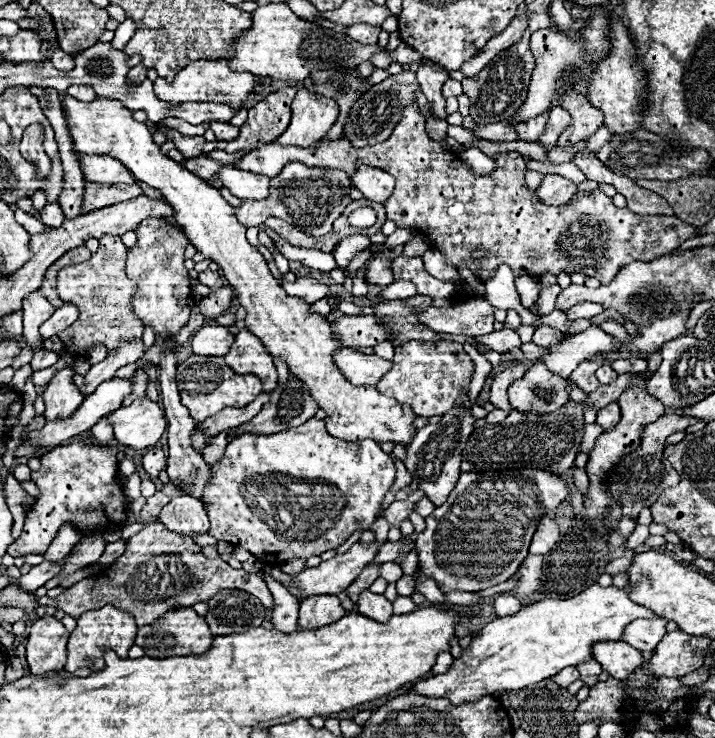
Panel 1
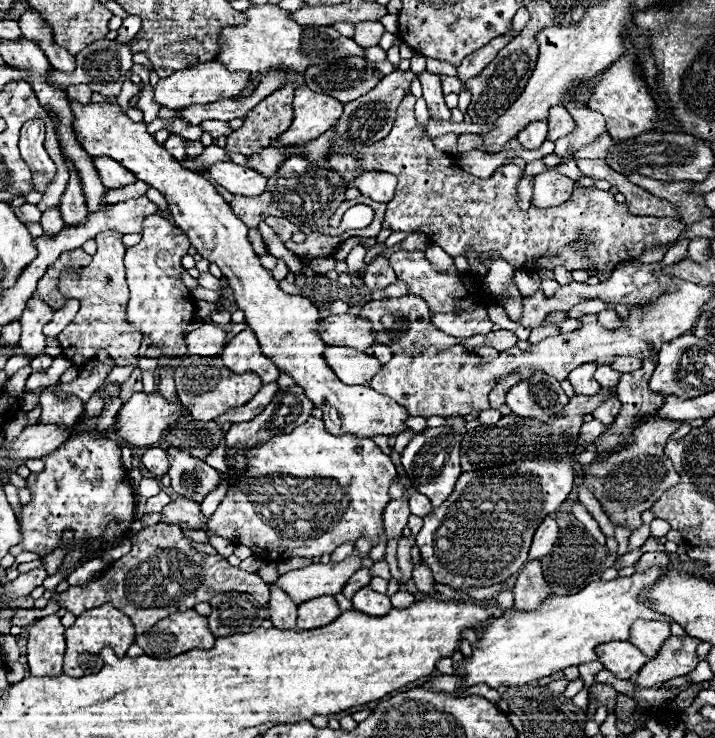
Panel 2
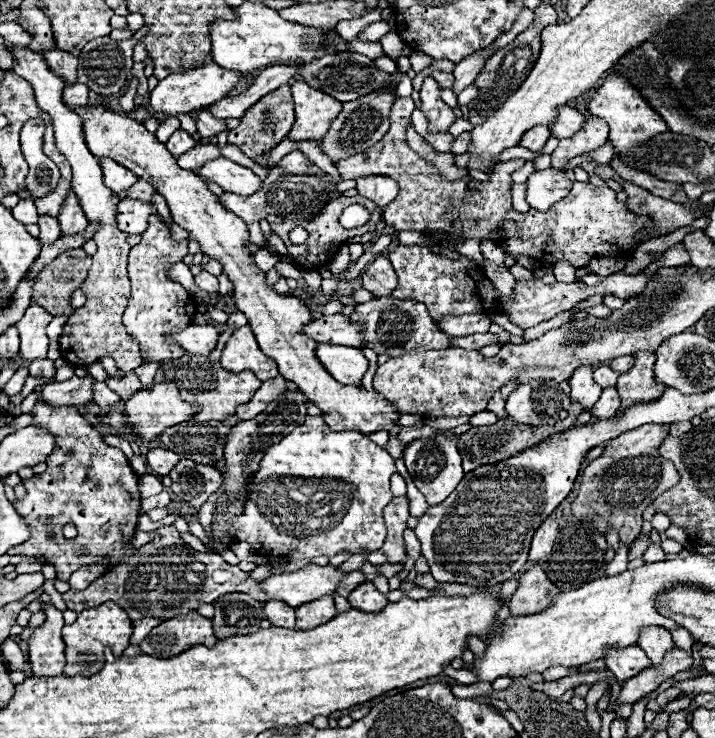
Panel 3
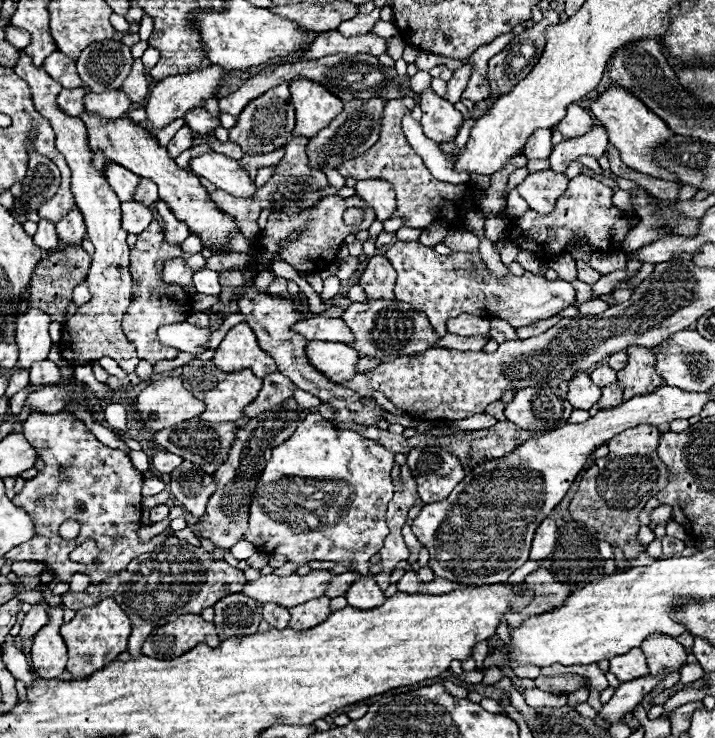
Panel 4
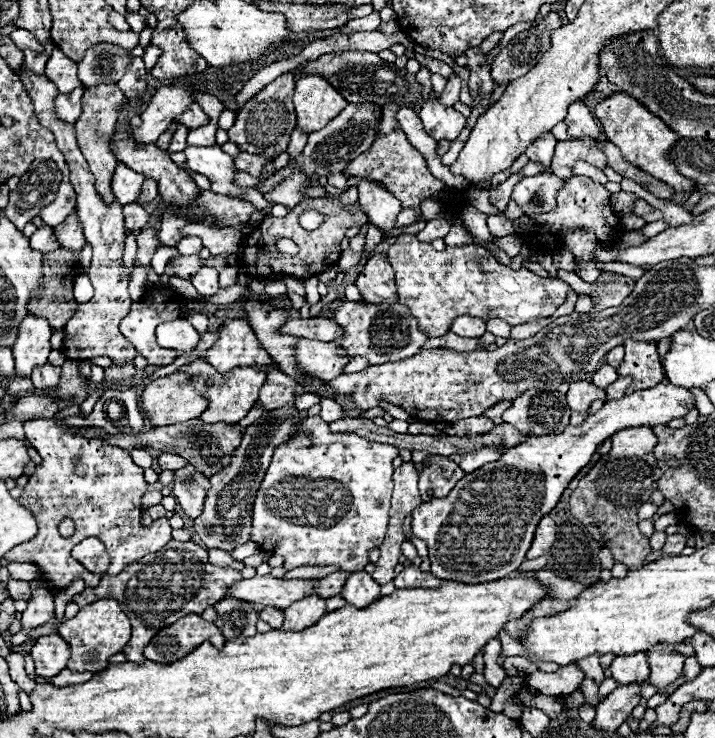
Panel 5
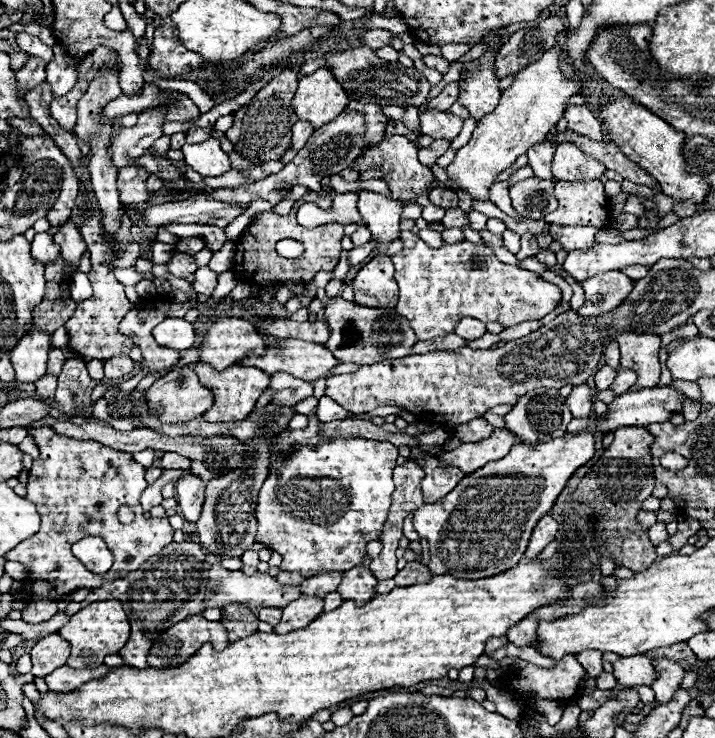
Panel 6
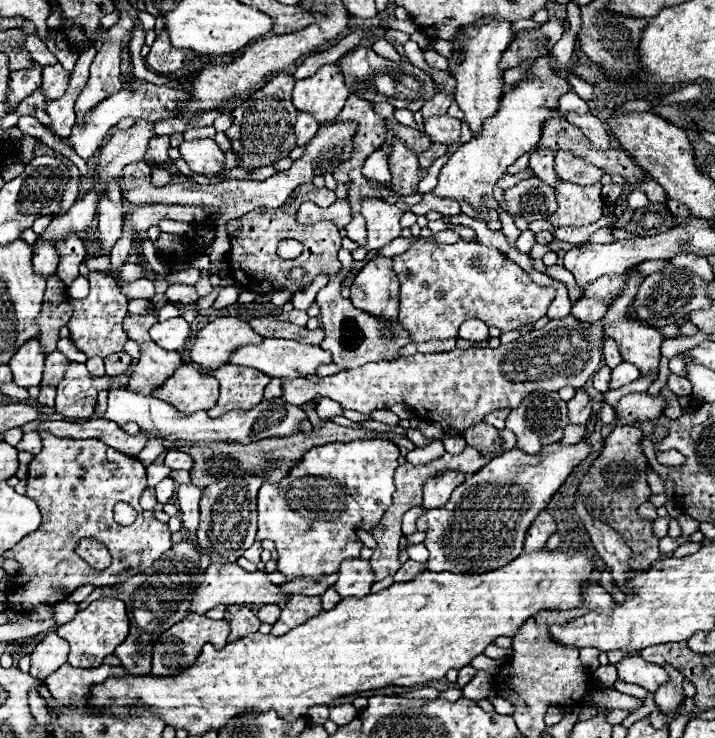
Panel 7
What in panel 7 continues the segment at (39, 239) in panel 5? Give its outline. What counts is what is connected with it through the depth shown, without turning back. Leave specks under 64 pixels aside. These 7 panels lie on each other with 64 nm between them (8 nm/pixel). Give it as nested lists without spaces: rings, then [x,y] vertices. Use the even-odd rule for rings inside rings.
[[[44,240],[36,242],[36,250],[34,250],[34,270],[38,274],[42,274],[44,278],[48,278],[50,274],[56,272],[58,266],[58,252],[54,244],[44,244]]]

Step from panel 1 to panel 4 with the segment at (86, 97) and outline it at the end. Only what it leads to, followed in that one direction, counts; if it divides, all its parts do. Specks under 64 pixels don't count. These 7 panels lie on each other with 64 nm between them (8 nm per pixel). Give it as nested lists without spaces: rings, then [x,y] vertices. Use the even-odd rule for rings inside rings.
[[[83,86],[62,89],[62,92],[58,94],[58,104],[60,108],[68,114],[68,116],[80,116],[84,112],[84,97],[86,90]]]

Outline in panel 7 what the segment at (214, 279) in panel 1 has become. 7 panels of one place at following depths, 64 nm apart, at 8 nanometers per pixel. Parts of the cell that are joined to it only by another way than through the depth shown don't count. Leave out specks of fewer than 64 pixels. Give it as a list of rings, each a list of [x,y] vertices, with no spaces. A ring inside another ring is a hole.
[[[200,270],[200,280],[194,284],[198,290],[198,296],[206,296],[212,292],[212,284],[210,284],[210,272],[208,270]]]

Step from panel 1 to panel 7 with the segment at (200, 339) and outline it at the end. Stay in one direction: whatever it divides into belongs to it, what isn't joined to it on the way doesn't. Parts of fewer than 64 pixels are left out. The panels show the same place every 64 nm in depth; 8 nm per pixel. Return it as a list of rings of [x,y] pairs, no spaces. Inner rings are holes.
[[[170,318],[150,328],[152,340],[166,350],[180,350],[190,340],[190,324],[184,318]]]

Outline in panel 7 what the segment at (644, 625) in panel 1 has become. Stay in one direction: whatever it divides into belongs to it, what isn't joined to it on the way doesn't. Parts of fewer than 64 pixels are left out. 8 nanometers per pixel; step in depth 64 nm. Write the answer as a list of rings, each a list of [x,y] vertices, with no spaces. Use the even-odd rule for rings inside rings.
[[[662,666],[666,672],[668,672],[668,684],[662,684],[656,692],[654,692],[654,700],[656,700],[656,706],[664,712],[672,712],[680,700],[684,698],[684,690],[682,690],[682,682],[684,682],[684,676],[672,668],[672,666]]]

